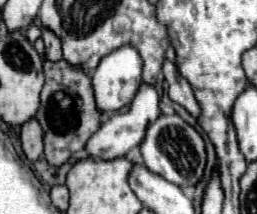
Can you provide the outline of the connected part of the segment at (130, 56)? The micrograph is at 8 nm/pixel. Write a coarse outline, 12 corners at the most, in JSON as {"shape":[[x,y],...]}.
{"shape":[[118,48],[92,72],[98,112],[130,106],[142,78],[134,48]]}

